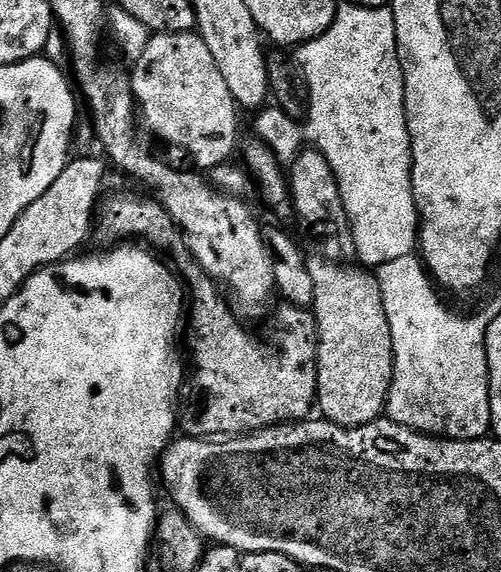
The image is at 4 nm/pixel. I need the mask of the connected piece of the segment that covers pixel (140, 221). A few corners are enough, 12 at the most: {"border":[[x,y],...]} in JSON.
{"border":[[109,191],[96,206],[100,246],[185,251],[159,200]]}

